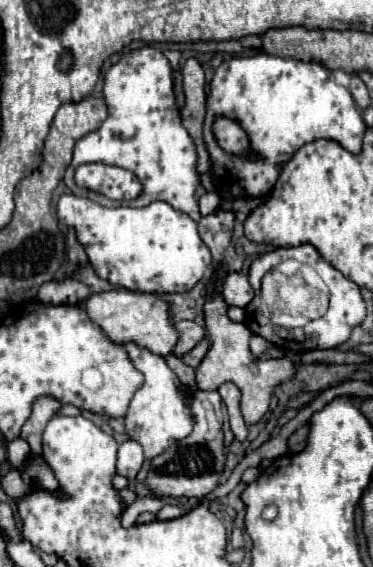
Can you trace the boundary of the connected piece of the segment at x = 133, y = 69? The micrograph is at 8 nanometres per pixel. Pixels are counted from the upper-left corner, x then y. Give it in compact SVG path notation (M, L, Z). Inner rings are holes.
M155 47L123 53L119 61L105 73L103 97L107 105L107 119L97 131L85 135L75 143L73 161L65 171L65 185L77 197L87 197L105 207L145 207L161 199L187 213L193 221L199 221L201 213L195 201L195 189L199 185L197 153L189 133L181 125L181 115L173 95L173 71L167 57ZM81 163L119 165L135 173L143 183L143 195L133 201L111 201L93 191L79 189L73 181L73 173Z

